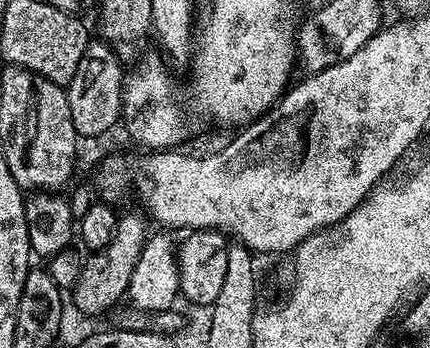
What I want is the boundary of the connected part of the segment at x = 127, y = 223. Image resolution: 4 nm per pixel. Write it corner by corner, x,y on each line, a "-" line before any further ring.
133,213
127,214
126,217
118,216
117,233
111,239
111,243
88,254
89,257
82,264
79,279
71,291
73,305
79,312
86,313
89,317
97,317
100,313
108,314
128,294
131,271
135,271
135,263
147,236
146,218
141,217
136,217

